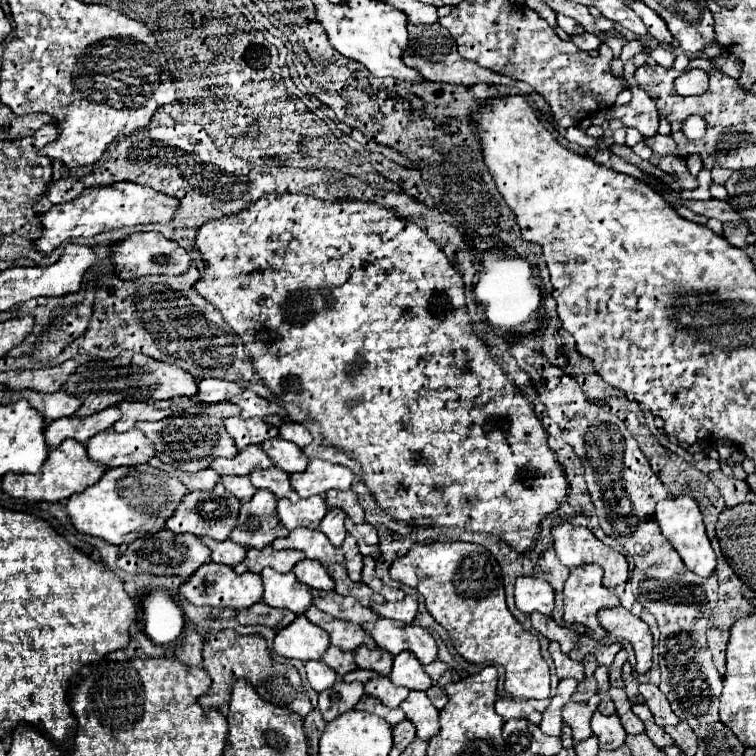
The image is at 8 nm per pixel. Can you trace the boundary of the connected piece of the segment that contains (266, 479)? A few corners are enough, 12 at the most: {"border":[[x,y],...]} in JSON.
{"border":[[278,468],[250,472],[256,488],[270,490],[276,498],[300,500],[290,476]]}

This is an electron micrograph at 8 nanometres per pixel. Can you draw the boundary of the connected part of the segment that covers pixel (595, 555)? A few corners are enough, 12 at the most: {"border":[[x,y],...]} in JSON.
{"border":[[552,528],[554,550],[568,568],[598,564],[604,586],[628,578],[626,556],[588,528]]}

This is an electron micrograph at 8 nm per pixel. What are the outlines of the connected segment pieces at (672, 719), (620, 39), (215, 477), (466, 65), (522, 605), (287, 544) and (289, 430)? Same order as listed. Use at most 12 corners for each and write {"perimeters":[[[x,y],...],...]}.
{"perimeters":[[[640,684],[644,704],[658,726],[676,726],[668,698],[654,684]],[[605,34],[606,44],[619,58],[627,39],[621,34]],[[212,468],[182,472],[188,490],[212,490],[220,474]],[[440,24],[412,26],[404,62],[426,80],[478,84]],[[522,576],[514,584],[516,608],[550,616],[554,590],[546,580]],[[296,528],[272,542],[274,550],[300,550],[324,566],[344,562],[320,530]],[[296,422],[278,426],[280,438],[306,448],[312,442],[308,430]]]}

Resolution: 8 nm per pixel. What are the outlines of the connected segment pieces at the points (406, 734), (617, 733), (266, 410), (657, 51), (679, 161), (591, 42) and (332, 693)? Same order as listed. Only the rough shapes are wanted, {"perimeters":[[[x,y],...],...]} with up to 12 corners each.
{"perimeters":[[[410,720],[394,726],[394,750],[398,754],[416,738]],[[594,712],[592,732],[600,750],[624,744],[624,732],[616,714]],[[252,390],[230,398],[240,416],[278,414],[280,408]],[[654,48],[650,56],[660,66],[674,64],[674,52],[666,48]],[[660,158],[660,170],[672,174],[682,188],[696,188],[684,158]],[[592,34],[572,36],[580,50],[596,50],[602,40]],[[338,680],[318,696],[326,722],[354,708],[364,686]]]}

